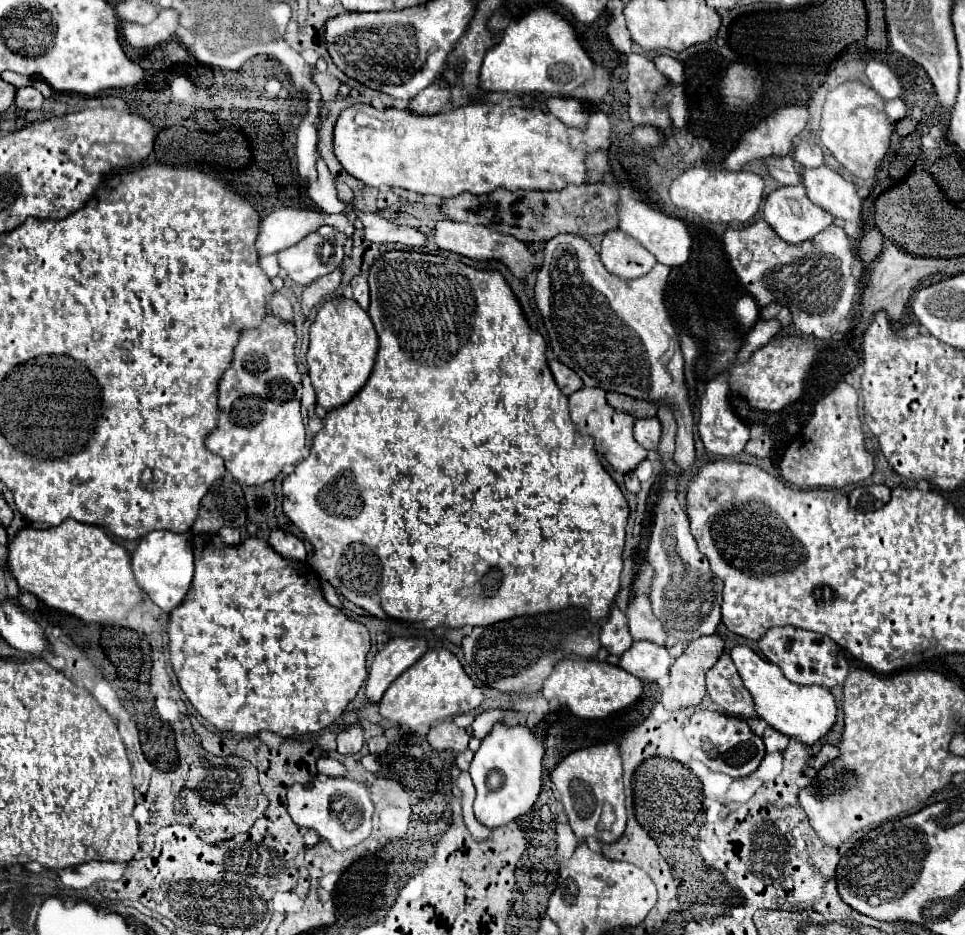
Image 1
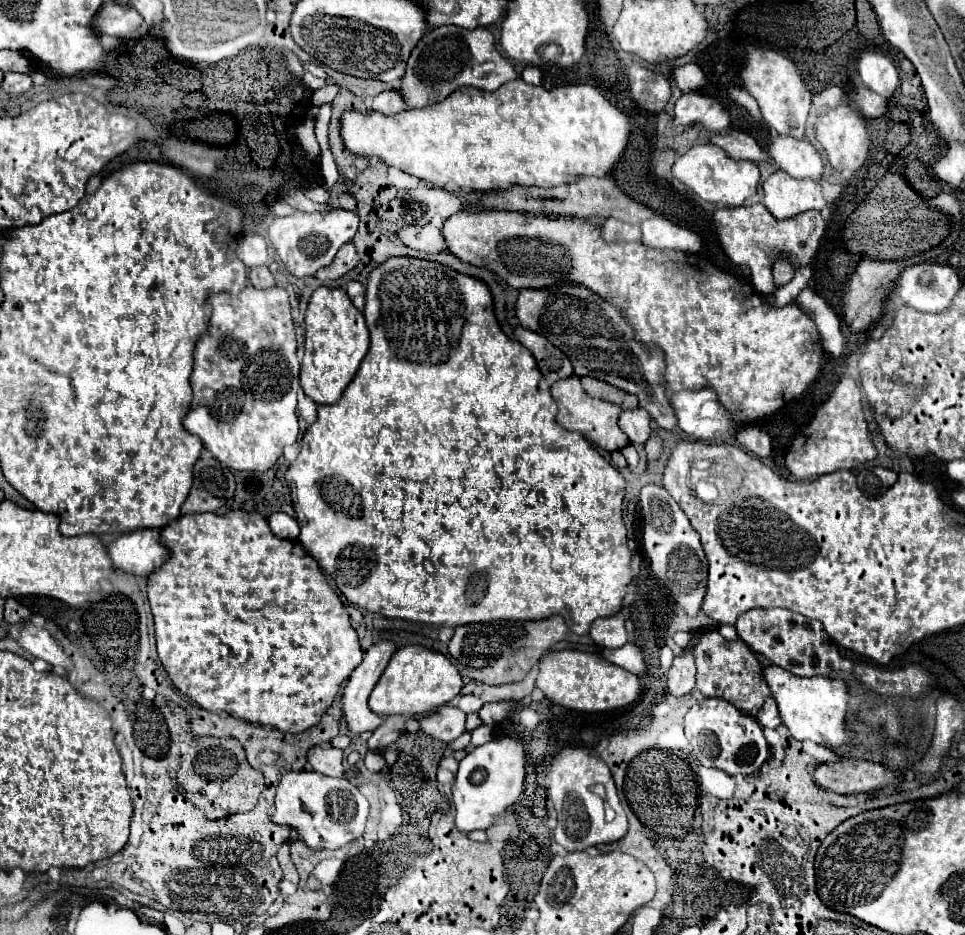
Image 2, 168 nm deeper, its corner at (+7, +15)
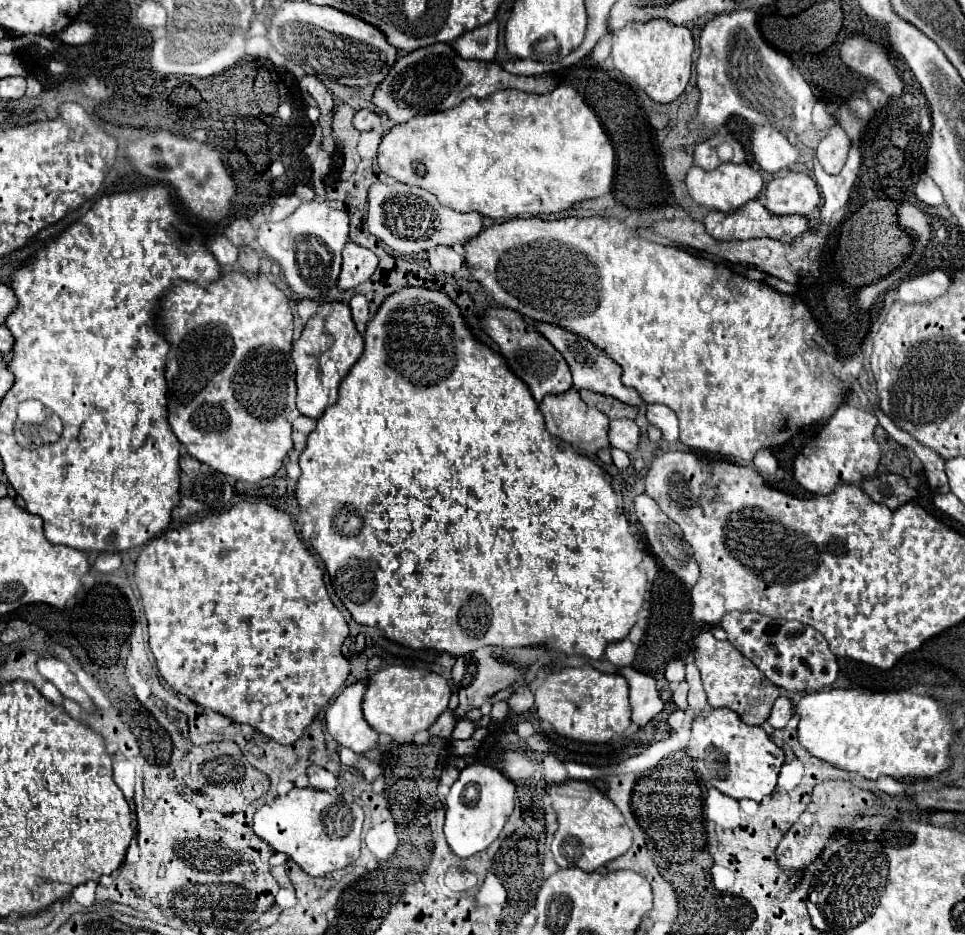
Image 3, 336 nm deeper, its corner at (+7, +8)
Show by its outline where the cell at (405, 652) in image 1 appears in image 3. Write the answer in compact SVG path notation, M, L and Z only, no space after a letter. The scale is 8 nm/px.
M358 681L346 687L336 701L326 709L326 729L338 745L352 749L354 753L366 753L378 749L378 735L364 723L360 703L366 681Z

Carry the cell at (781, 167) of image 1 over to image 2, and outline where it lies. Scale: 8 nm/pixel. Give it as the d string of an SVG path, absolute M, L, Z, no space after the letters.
M728 132L728 134L718 134L712 138L712 144L724 148L728 156L736 160L752 160L752 162L762 162L770 160L768 152L748 134L744 132Z

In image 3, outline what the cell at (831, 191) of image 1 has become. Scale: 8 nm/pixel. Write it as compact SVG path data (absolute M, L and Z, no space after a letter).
M768 123L752 127L750 145L754 161L768 173L786 171L798 161L798 149Z

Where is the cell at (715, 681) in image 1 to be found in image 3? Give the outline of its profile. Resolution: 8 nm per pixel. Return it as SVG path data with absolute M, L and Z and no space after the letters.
M710 631L700 633L694 639L694 657L696 665L702 673L704 691L708 695L710 707L728 707L740 715L746 725L762 725L772 709L774 699L780 695L780 689L774 683L768 683L744 655L740 655L728 641L718 641L712 637Z

